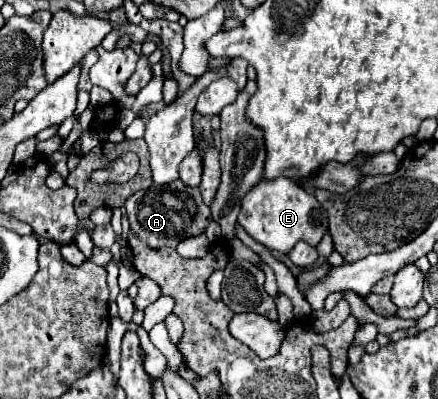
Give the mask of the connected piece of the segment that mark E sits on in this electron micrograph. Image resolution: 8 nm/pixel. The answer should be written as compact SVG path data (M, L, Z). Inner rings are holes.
M288 178L262 180L256 184L242 200L242 210L238 214L238 224L262 246L288 254L296 242L304 240L310 246L318 246L322 236L328 232L328 216L318 200L308 194L302 186Z

